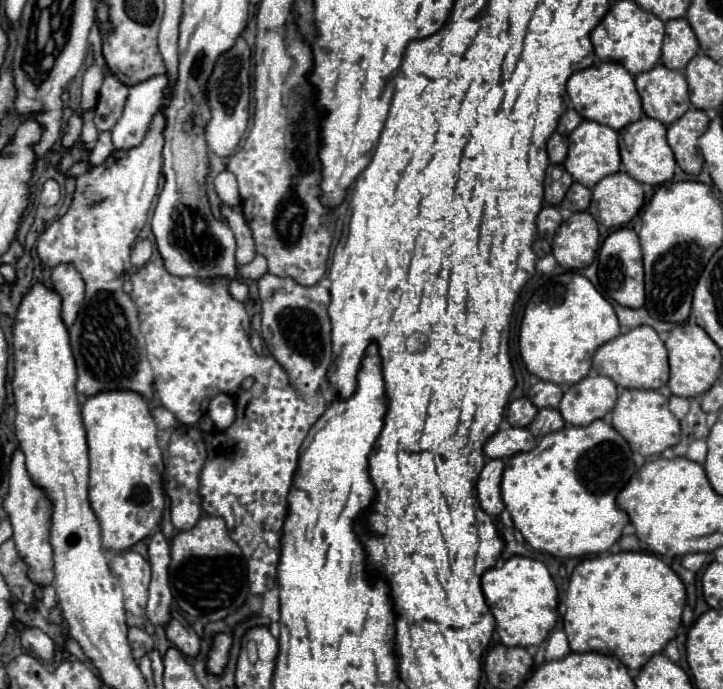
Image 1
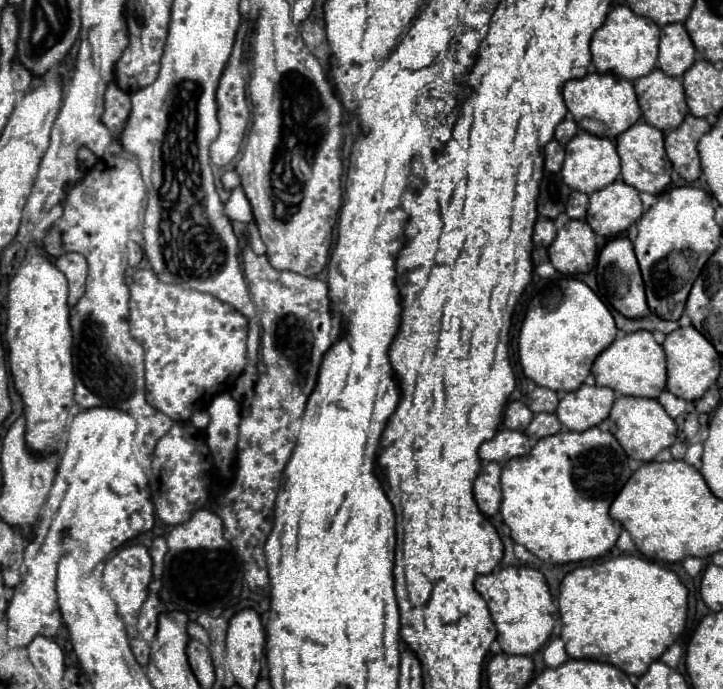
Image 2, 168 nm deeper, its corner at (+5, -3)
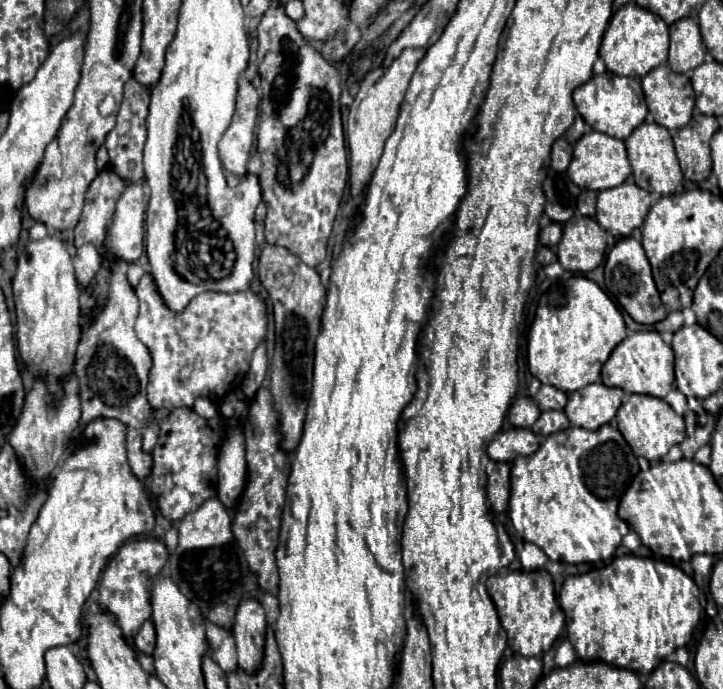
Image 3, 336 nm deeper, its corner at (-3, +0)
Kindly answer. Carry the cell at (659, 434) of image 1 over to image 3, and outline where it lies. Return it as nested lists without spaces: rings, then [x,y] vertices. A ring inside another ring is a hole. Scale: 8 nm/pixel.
[[[630,395],[616,415],[618,431],[624,435],[626,443],[634,451],[634,455],[646,457],[648,461],[660,461],[670,451],[672,445],[678,445],[686,437],[684,417],[678,415],[664,399],[650,395]]]

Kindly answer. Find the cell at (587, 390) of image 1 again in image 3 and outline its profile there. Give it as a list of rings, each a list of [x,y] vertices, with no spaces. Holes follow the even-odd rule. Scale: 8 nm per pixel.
[[[590,383],[584,389],[570,393],[564,413],[572,427],[598,429],[616,417],[624,397],[626,393],[618,387]]]

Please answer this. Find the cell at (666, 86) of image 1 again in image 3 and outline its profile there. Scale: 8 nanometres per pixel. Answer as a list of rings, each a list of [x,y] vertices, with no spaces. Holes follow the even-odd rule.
[[[660,65],[642,79],[642,89],[654,123],[666,129],[680,129],[692,119],[696,93],[688,75],[672,73],[666,65]]]

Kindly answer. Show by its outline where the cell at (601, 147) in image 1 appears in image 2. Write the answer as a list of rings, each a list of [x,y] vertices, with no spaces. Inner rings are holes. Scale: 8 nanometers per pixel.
[[[578,132],[568,144],[566,144],[566,160],[562,166],[562,180],[584,194],[592,194],[608,184],[612,184],[620,176],[620,158],[616,154],[616,146],[608,138],[600,138],[588,132]]]

